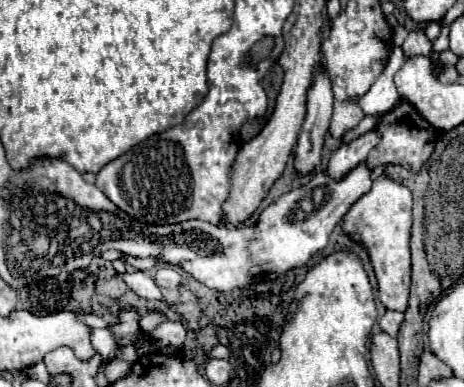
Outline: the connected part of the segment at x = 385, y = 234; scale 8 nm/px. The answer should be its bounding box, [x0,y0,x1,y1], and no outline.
[343,175,413,311]

